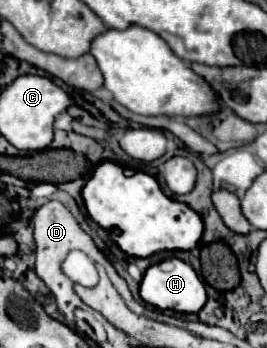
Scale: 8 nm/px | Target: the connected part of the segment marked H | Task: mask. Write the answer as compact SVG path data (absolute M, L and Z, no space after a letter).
M168 258L158 264L152 264L140 280L140 298L160 310L176 312L198 312L206 304L206 288L198 278L194 268L178 258Z

